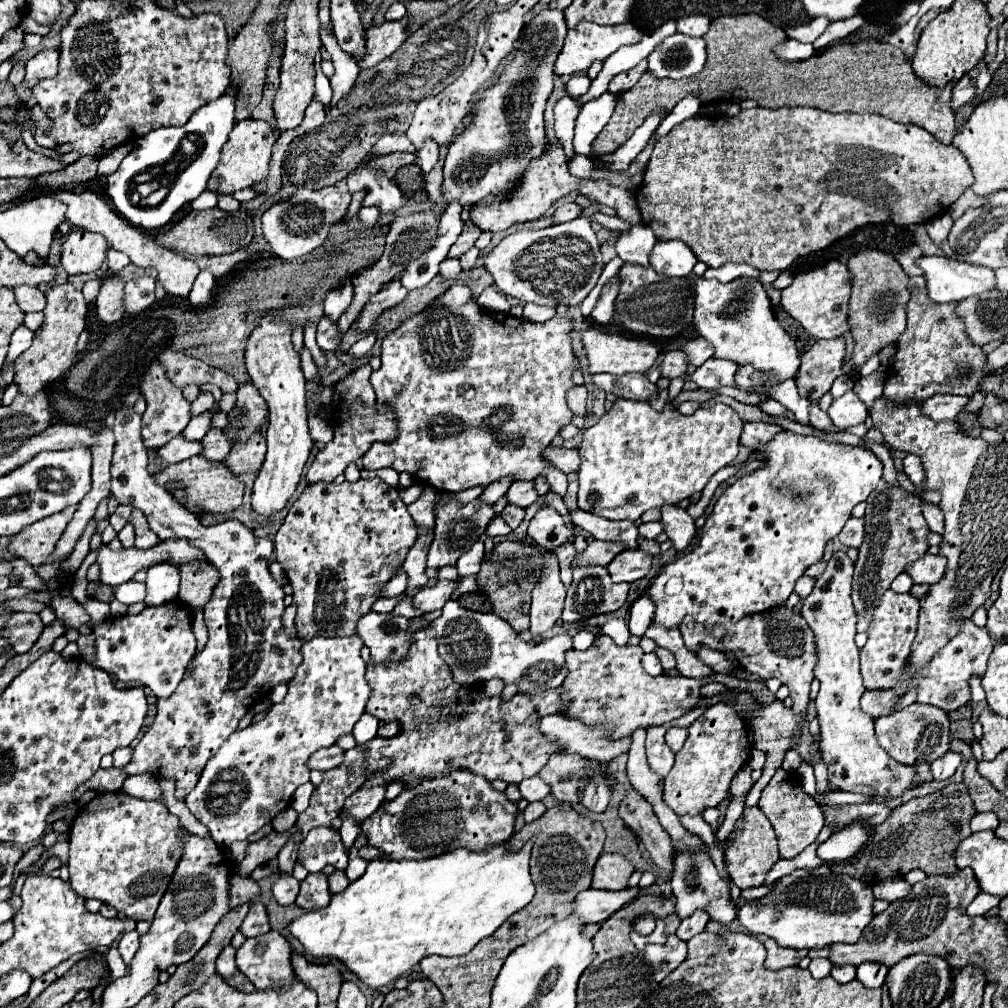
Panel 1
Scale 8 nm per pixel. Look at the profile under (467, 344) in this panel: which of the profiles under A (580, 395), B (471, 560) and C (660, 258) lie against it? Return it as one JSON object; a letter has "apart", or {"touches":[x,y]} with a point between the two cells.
{"A":{"touches":[566,400]},"B":"apart","C":"apart"}

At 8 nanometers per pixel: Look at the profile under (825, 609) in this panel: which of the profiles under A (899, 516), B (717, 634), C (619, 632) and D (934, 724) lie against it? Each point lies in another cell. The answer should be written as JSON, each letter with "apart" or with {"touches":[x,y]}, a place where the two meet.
{"A":{"touches":[852,600]},"B":{"touches":[815,642]},"C":"apart","D":{"touches":[884,749]}}

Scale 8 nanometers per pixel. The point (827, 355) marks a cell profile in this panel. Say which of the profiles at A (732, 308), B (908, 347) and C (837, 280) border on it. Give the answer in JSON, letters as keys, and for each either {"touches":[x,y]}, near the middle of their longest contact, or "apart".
{"A":{"touches":[799,366]},"B":"apart","C":{"touches":[829,338]}}

